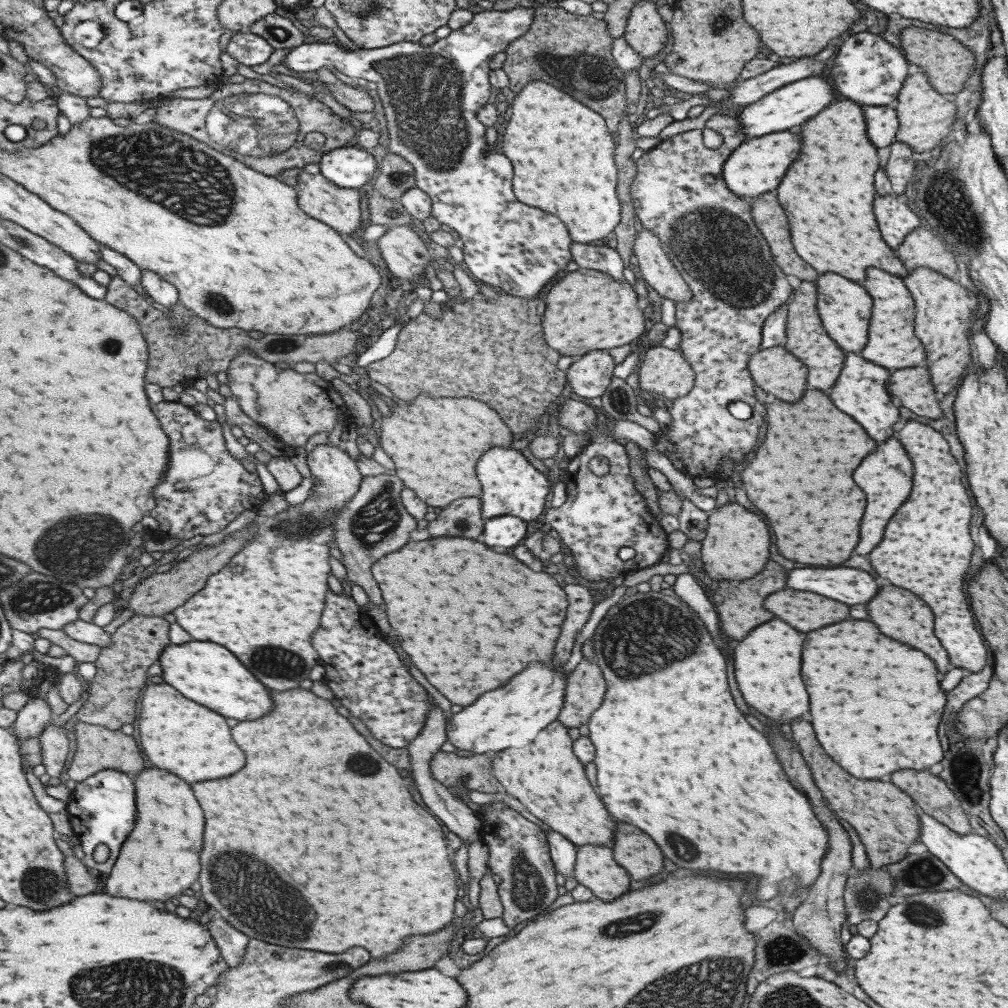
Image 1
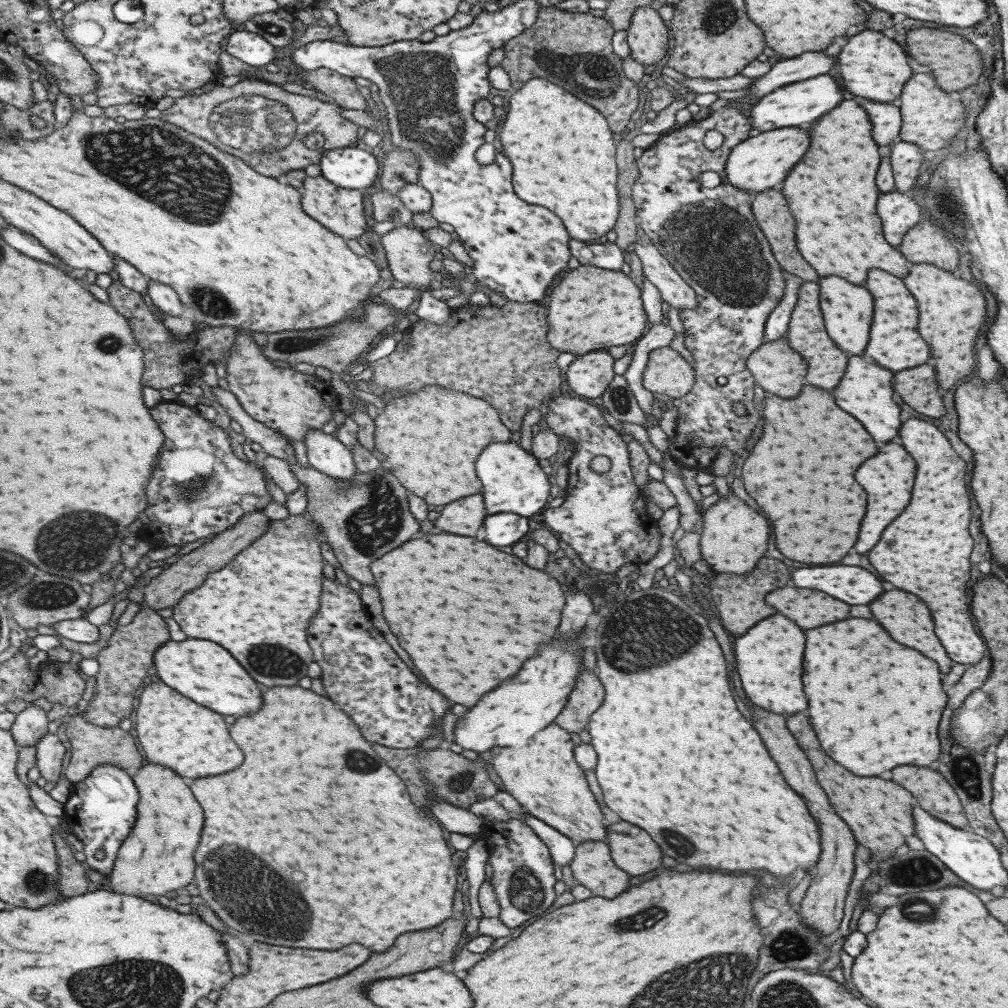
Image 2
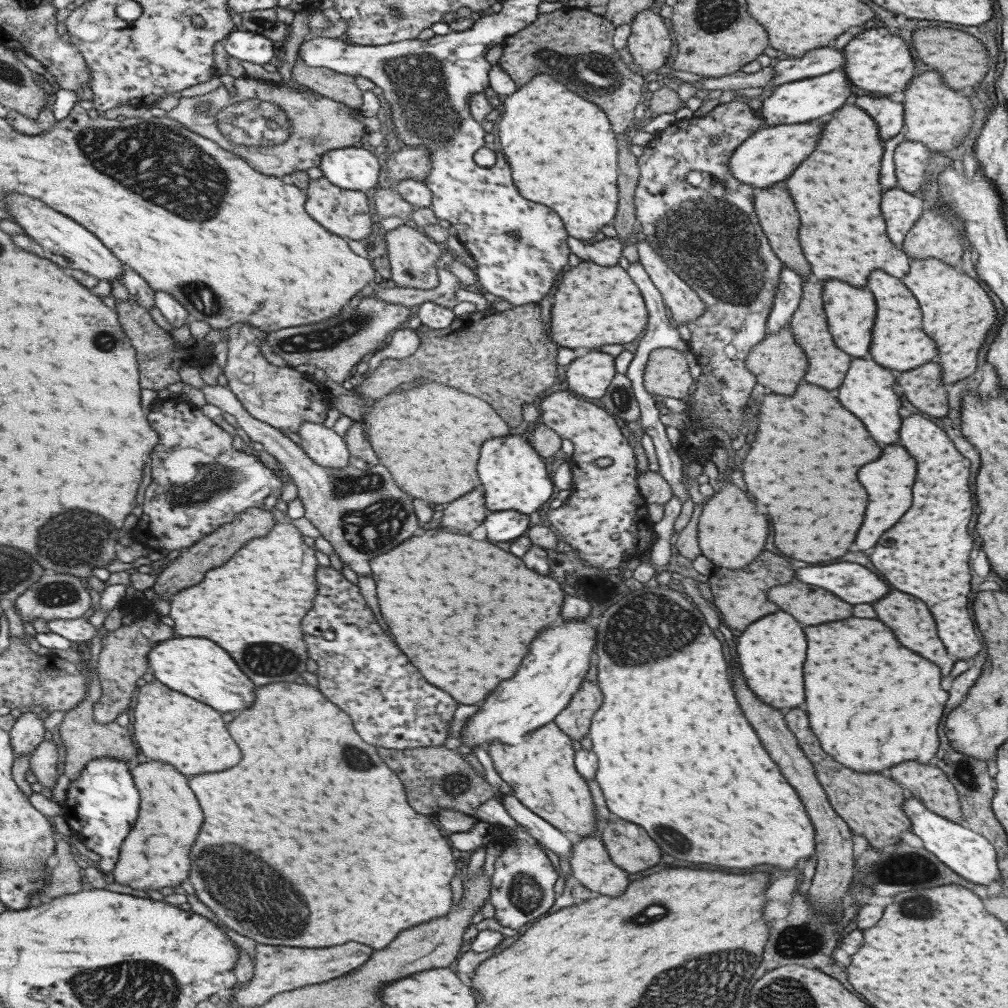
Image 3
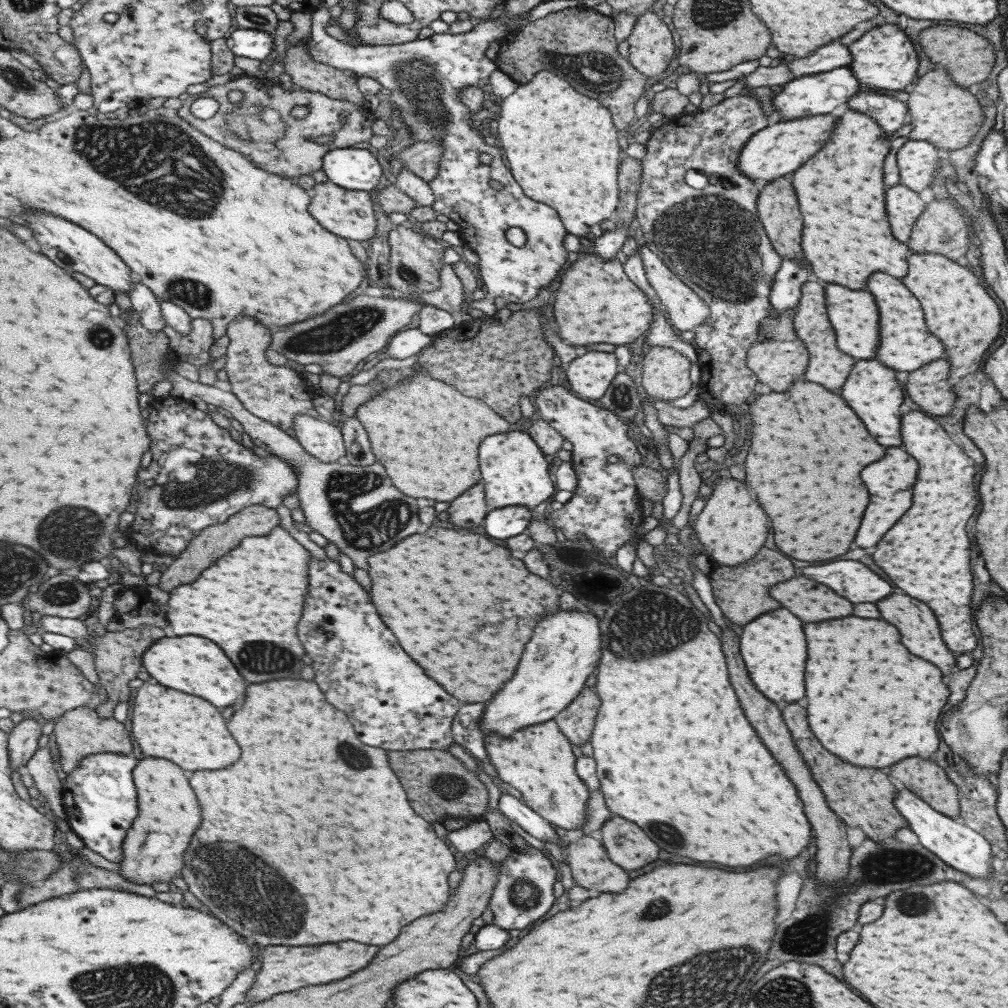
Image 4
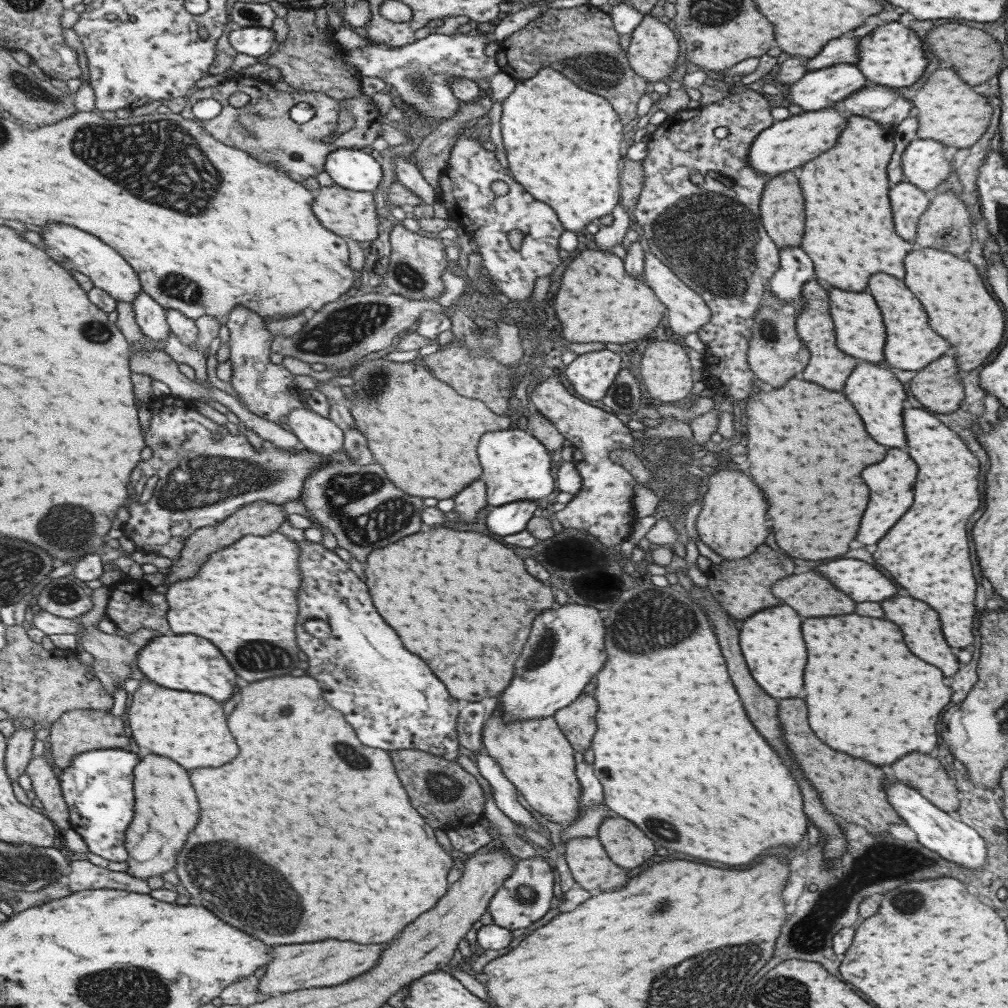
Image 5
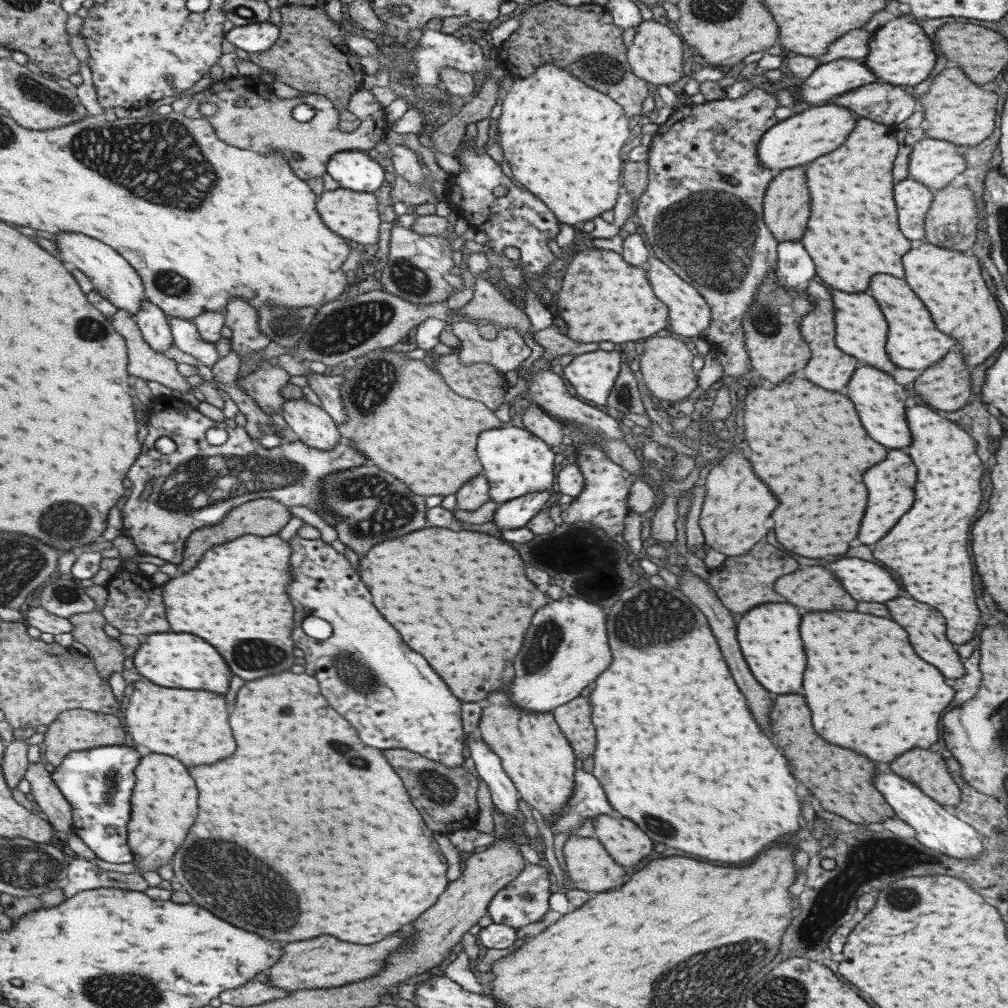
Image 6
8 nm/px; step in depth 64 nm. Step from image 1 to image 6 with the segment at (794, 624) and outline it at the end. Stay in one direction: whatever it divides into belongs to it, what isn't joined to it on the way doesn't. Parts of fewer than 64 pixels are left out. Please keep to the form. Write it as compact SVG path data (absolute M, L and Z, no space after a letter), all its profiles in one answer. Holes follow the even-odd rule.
M809 566L777 578L773 590L785 598L785 602L803 608L807 612L833 612L855 610L855 600L839 586L833 574L821 566Z

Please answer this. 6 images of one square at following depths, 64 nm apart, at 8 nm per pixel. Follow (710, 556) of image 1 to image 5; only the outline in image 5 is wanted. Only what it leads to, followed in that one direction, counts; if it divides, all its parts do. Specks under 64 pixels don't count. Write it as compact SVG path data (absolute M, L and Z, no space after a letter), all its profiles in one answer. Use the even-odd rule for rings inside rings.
M719 470L707 480L696 517L695 531L699 540L715 554L719 554L723 561L742 559L743 556L749 556L755 546L763 544L767 536L767 526L763 524L767 520L765 508L767 504L759 488L755 488L755 484L745 474Z

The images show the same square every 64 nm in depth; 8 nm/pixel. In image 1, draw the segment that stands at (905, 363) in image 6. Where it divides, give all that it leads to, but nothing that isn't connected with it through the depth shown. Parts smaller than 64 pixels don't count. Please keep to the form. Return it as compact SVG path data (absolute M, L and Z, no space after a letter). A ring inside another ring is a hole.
M867 268L863 288L871 296L873 308L871 308L871 320L869 320L869 328L867 328L867 344L863 346L863 350L861 350L863 354L859 354L859 356L863 356L865 360L871 360L873 364L879 364L887 370L919 366L919 362L925 358L925 354L923 354L923 346L913 336L915 306L902 279L895 278L887 272L881 272L877 268Z

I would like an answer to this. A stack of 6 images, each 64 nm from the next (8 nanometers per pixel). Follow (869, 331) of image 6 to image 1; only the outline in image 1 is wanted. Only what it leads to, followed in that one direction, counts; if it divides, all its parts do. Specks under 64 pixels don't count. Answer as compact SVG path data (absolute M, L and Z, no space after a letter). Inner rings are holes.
M825 272L817 278L817 296L815 306L817 316L827 333L827 336L839 348L847 352L857 352L863 348L867 340L867 324L869 324L869 312L871 312L871 298L865 294L865 290L851 280L845 280L843 276Z

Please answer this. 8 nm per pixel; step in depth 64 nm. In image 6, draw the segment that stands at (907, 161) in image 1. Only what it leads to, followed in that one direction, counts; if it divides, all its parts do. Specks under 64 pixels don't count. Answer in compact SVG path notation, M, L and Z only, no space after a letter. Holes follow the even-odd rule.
M923 137L909 151L907 176L931 192L948 184L965 167L959 146L945 140Z

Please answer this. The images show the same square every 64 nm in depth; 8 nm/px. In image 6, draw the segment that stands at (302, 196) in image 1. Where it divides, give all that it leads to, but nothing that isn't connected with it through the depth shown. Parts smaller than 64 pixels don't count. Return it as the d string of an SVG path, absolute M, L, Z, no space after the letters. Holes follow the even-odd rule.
M338 187L333 190L322 191L319 200L316 201L314 206L317 214L319 214L319 218L331 232L359 244L373 244L377 242L379 212L377 211L377 200L373 194L355 192Z

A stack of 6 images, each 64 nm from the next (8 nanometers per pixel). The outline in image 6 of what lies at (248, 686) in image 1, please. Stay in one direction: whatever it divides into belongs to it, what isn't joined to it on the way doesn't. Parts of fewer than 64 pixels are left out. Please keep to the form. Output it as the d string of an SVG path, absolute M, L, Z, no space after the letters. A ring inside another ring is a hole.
M151 633L142 638L138 648L129 659L131 669L143 679L165 688L207 690L213 694L225 694L229 688L231 672L223 658L205 640L191 634Z

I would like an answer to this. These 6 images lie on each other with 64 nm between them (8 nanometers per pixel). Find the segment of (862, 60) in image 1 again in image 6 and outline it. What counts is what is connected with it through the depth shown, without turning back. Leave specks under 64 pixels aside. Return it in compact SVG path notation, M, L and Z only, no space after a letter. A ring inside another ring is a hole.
M895 18L883 24L881 28L875 30L873 42L867 40L867 55L865 56L865 68L871 70L871 74L877 78L877 81L895 84L895 86L914 86L918 82L925 80L929 76L931 68L935 64L935 54L929 42L929 38L919 26L907 22L905 18Z

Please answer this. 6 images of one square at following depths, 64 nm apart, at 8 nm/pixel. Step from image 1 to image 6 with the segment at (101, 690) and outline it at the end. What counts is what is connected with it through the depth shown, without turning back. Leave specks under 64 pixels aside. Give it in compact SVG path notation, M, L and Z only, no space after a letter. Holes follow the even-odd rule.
M94 584L84 590L93 600L94 608L92 611L67 618L73 625L70 633L74 640L87 648L96 672L103 678L103 682L106 682L113 672L121 674L128 660L119 641L104 633L105 622L100 610L107 598L106 589L103 585Z

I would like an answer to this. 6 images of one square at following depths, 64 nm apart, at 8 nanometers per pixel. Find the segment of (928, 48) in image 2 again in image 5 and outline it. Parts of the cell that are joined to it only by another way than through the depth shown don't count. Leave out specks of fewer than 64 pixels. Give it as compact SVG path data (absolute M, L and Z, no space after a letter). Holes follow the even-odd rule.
M941 24L925 34L924 44L923 47L927 48L927 52L931 52L937 60L947 62L942 65L955 72L965 84L971 87L997 76L1002 68L1003 60L999 44L991 34L983 30L973 30L961 24Z

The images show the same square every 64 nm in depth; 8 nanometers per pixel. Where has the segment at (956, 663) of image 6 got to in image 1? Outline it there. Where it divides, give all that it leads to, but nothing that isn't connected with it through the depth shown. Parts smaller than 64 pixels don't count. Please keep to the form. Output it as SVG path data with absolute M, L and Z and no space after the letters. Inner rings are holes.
M883 586L877 590L877 594L865 604L869 622L873 622L885 636L891 636L893 640L899 640L903 644L909 644L917 650L921 650L925 656L929 656L935 666L937 672L947 672L949 662L947 662L947 654L945 650L939 646L937 638L933 636L933 614L927 608L927 604L923 604L923 600L919 600L915 594L903 590L903 588L895 588L895 586Z

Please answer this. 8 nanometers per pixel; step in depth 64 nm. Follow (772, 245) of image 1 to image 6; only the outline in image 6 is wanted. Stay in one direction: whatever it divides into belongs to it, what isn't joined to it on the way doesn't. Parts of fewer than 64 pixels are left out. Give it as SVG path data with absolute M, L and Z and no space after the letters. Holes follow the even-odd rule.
M805 166L776 172L765 190L762 204L763 222L777 243L785 240L795 242L803 236L807 214L809 214L809 194L807 188L803 186L803 170Z

